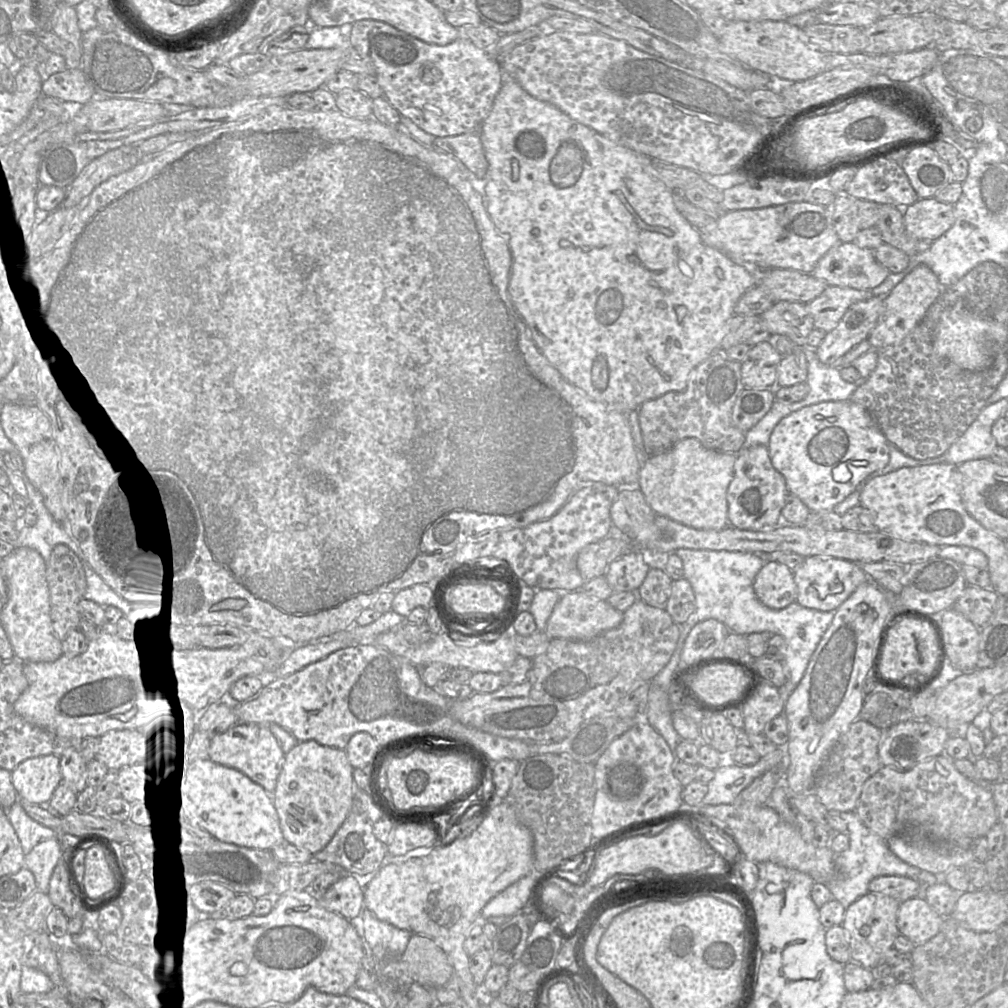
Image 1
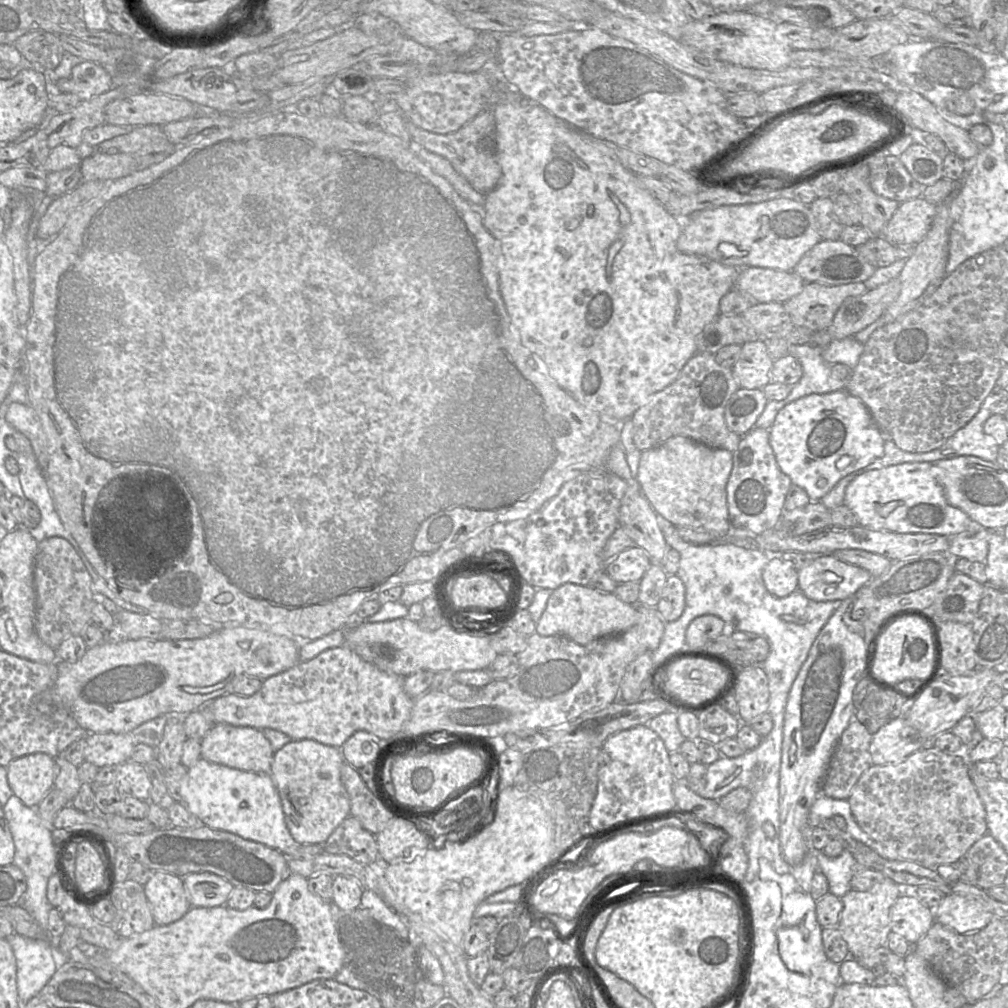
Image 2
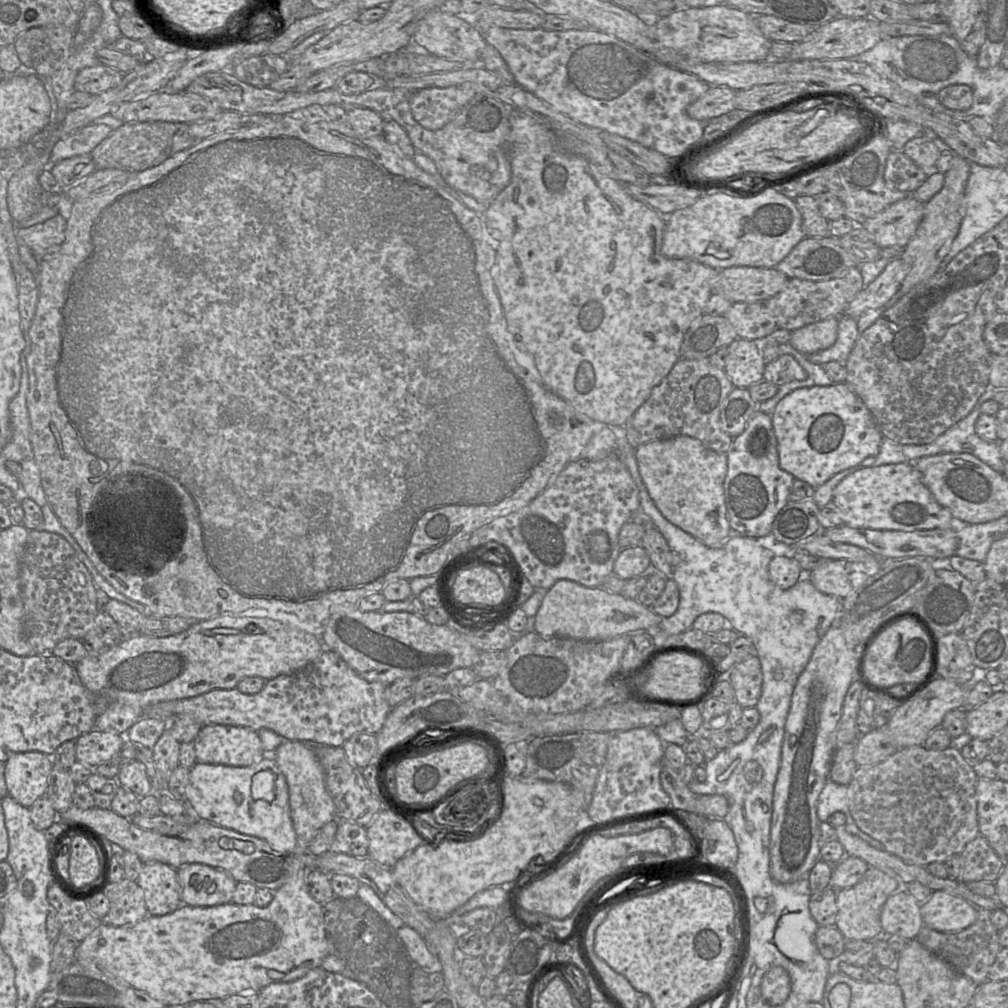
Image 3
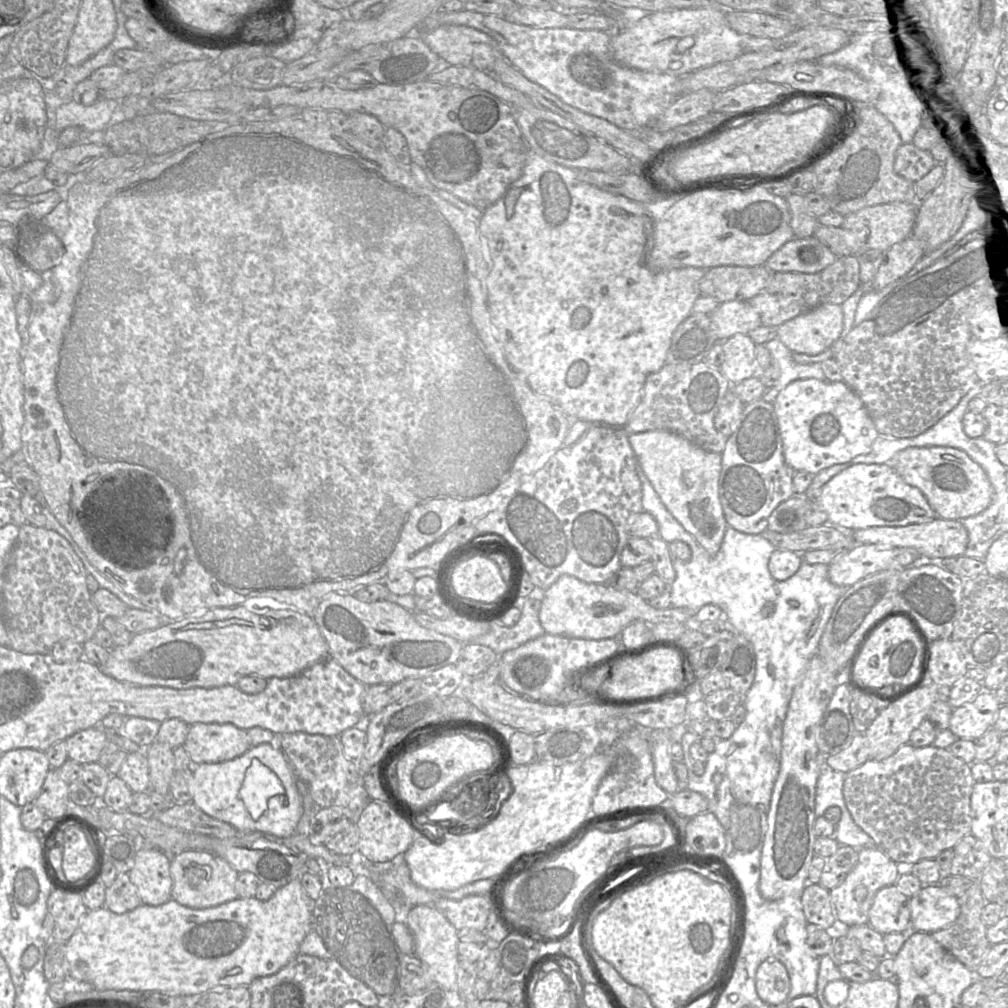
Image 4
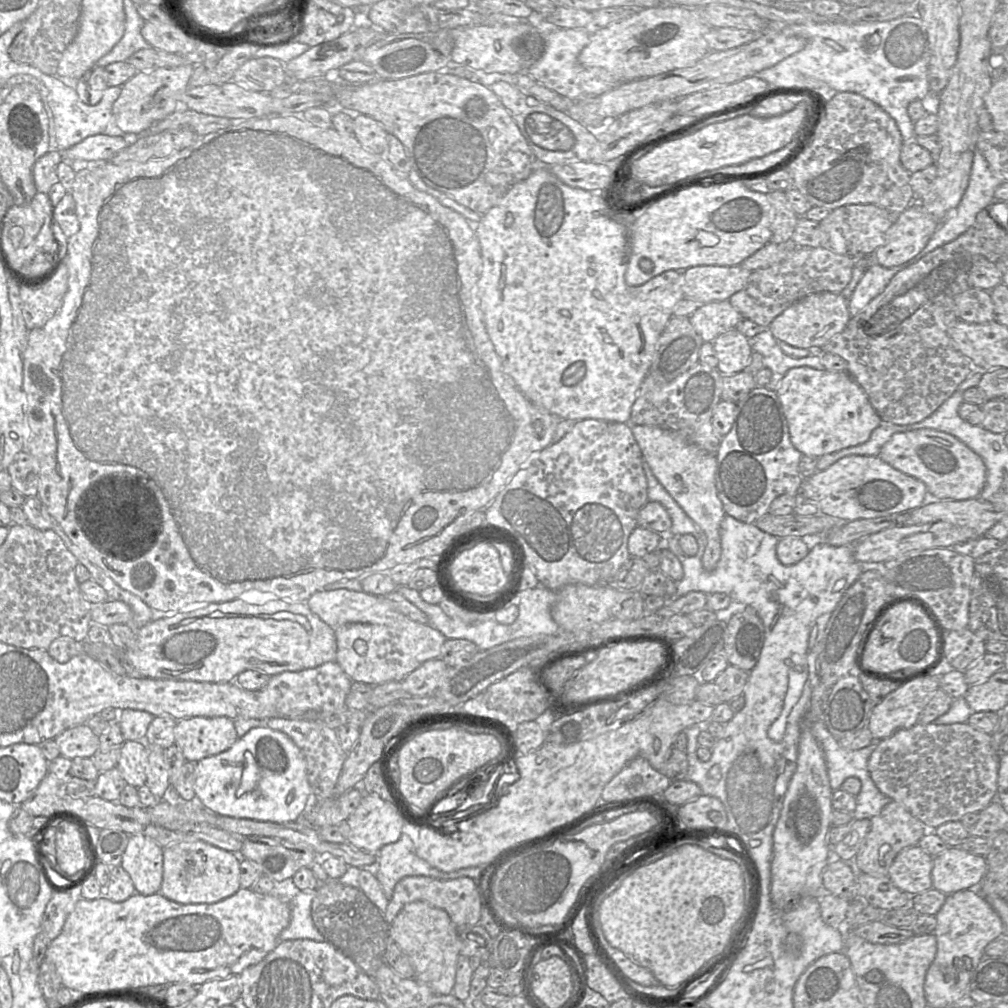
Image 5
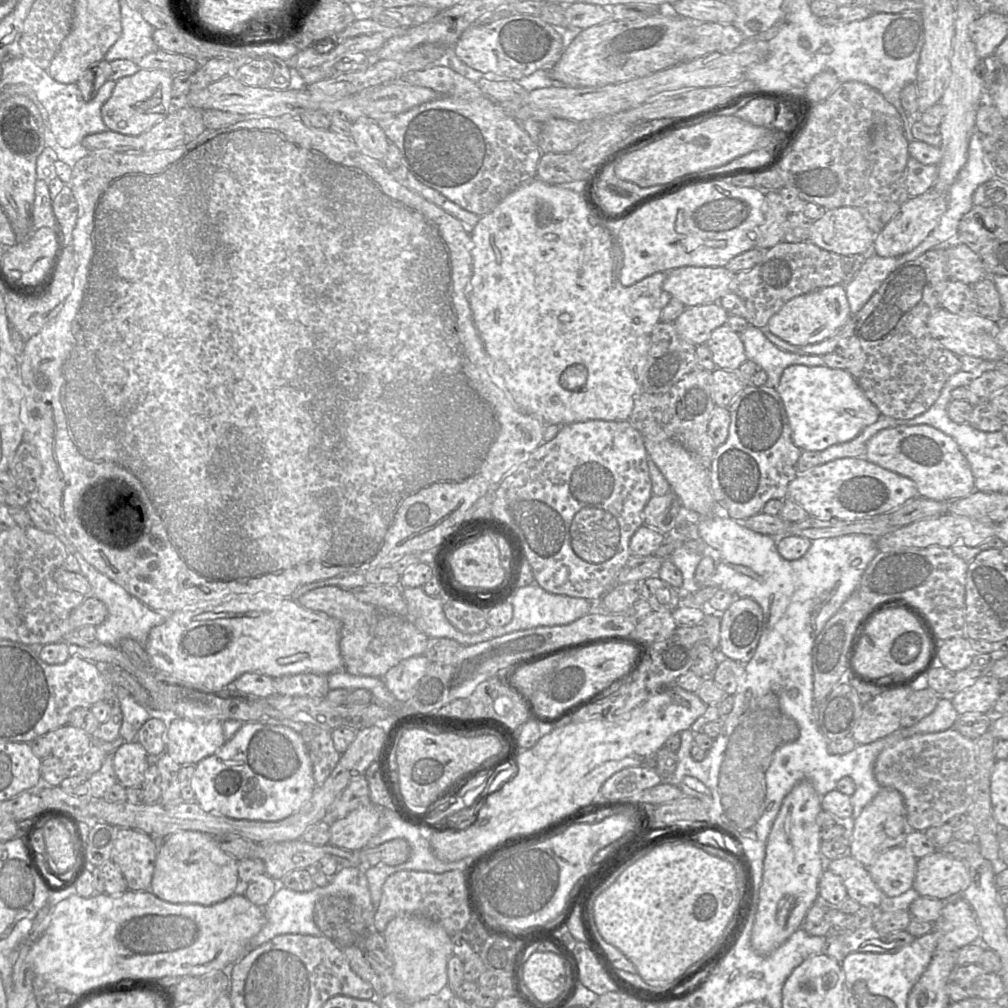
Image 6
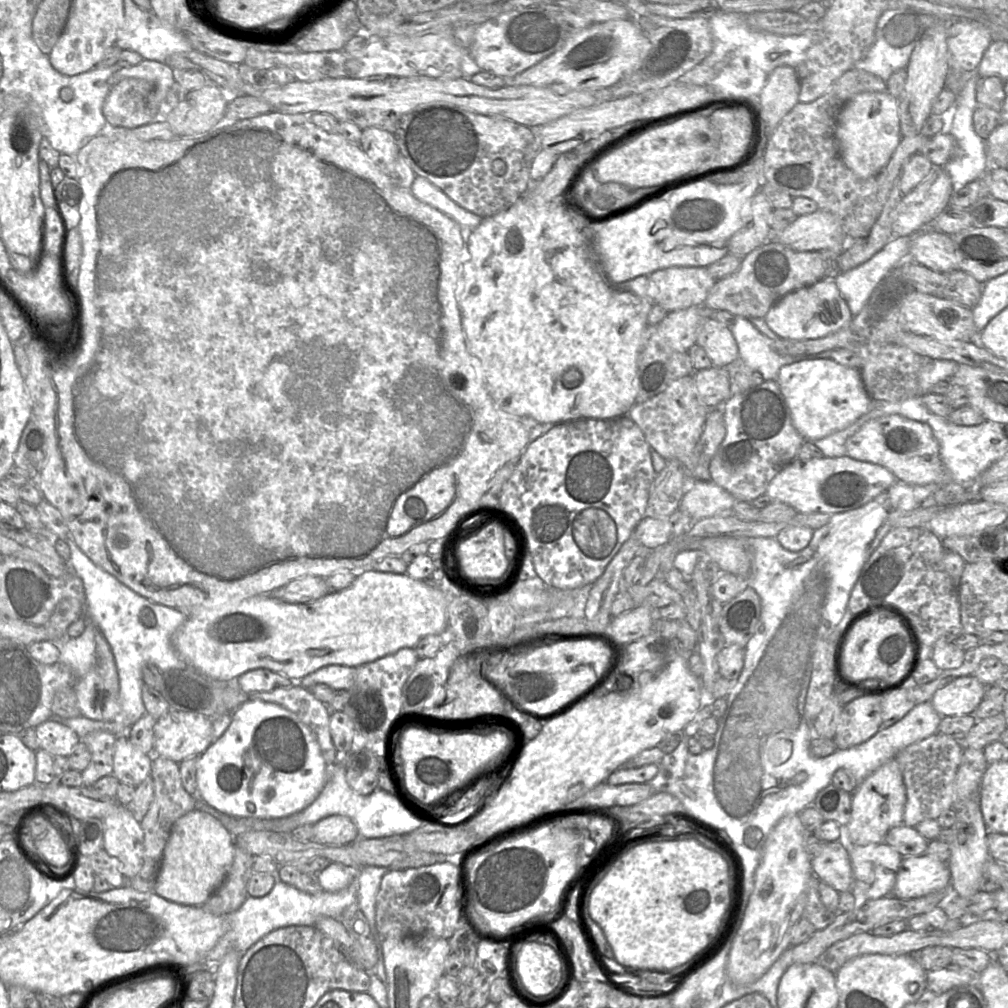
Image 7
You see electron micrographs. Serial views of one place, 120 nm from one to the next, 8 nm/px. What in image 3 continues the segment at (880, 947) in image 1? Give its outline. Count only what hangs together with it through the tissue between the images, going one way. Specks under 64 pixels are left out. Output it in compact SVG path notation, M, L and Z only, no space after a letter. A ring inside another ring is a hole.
M869 867L863 878L850 888L838 889L836 895L837 914L835 927L846 940L872 941L883 935L880 915L890 895L897 889L898 881L883 871Z

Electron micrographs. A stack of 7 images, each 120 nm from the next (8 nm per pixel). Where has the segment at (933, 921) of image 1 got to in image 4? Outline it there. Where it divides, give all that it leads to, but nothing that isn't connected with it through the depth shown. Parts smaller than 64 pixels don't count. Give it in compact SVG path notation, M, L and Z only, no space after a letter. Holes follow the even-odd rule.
M896 884L876 893L868 912L868 924L882 935L911 931L909 898Z

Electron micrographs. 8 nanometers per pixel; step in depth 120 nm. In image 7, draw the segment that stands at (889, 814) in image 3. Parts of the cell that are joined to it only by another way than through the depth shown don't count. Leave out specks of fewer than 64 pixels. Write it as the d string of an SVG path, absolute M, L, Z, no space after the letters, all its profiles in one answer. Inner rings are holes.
M936 733L900 750L896 756L906 789L903 824L915 828L920 822L936 820L943 812L963 802L957 800L955 776L963 755L960 742L945 734Z

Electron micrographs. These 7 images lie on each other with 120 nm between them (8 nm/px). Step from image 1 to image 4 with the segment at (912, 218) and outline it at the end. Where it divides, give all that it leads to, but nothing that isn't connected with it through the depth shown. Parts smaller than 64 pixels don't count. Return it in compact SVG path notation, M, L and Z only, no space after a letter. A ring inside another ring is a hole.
M888 203L866 207L845 216L840 228L845 231L848 248L862 254L868 250L886 251L911 235L916 219L917 206L908 203Z

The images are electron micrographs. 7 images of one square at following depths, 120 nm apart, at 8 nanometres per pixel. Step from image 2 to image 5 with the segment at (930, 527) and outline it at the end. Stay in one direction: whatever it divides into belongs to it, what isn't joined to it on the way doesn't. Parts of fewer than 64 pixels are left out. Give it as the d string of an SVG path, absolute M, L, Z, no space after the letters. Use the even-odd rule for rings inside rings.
M848 456L803 479L800 492L818 508L816 516L852 522L900 515L922 506L926 485L881 460L878 456Z

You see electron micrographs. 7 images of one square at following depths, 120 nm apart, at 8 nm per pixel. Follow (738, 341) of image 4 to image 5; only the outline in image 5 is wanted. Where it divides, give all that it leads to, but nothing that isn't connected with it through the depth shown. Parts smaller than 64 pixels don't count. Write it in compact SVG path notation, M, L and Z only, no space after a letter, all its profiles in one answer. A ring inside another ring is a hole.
M736 329L726 331L712 341L717 357L716 369L722 375L745 371L752 356L749 338Z

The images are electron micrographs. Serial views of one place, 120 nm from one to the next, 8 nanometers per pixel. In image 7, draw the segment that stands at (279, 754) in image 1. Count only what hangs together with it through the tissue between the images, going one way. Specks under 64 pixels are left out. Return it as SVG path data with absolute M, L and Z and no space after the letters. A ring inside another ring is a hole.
M170 709L155 724L155 753L176 763L202 755L213 743L212 720L199 713Z

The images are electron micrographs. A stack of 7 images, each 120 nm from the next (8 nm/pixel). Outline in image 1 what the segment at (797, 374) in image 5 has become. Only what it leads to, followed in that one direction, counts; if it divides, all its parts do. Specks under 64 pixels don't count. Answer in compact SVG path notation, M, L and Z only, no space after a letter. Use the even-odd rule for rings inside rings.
M825 401L806 406L784 417L773 429L768 443L772 466L784 477L788 493L797 496L810 512L833 508L889 462L889 443L869 412L847 401Z

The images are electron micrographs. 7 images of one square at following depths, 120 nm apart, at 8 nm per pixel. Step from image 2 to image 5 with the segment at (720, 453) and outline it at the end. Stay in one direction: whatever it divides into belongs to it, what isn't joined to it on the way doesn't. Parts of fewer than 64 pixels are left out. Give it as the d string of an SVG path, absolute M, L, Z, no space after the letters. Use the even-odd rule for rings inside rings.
M631 425L631 431L641 449L643 461L645 460L660 484L705 535L706 545L701 561L704 569L713 570L721 554L720 524L725 516L716 490L716 455L703 450L682 435L660 427Z

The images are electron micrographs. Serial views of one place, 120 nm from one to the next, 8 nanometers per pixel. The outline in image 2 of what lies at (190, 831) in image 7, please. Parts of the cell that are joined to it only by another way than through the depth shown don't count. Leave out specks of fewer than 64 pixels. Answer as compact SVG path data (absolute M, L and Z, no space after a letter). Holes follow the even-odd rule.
M208 872L190 873L183 883L191 907L223 906L234 889L227 880Z

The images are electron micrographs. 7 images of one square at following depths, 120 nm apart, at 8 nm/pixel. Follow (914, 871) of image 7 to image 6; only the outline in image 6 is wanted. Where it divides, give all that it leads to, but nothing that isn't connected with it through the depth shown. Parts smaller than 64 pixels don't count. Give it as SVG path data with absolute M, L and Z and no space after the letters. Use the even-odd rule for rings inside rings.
M939 851L917 859L913 890L919 896L941 901L960 897L970 884L970 873L964 860Z

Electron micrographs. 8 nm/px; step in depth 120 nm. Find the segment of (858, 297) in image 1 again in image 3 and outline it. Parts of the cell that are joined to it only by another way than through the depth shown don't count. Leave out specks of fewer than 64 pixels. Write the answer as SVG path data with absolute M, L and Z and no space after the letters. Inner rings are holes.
M859 267L851 268L845 276L825 281L791 278L783 289L764 301L775 318L777 328L790 332L806 325L844 314L847 305L864 288Z

